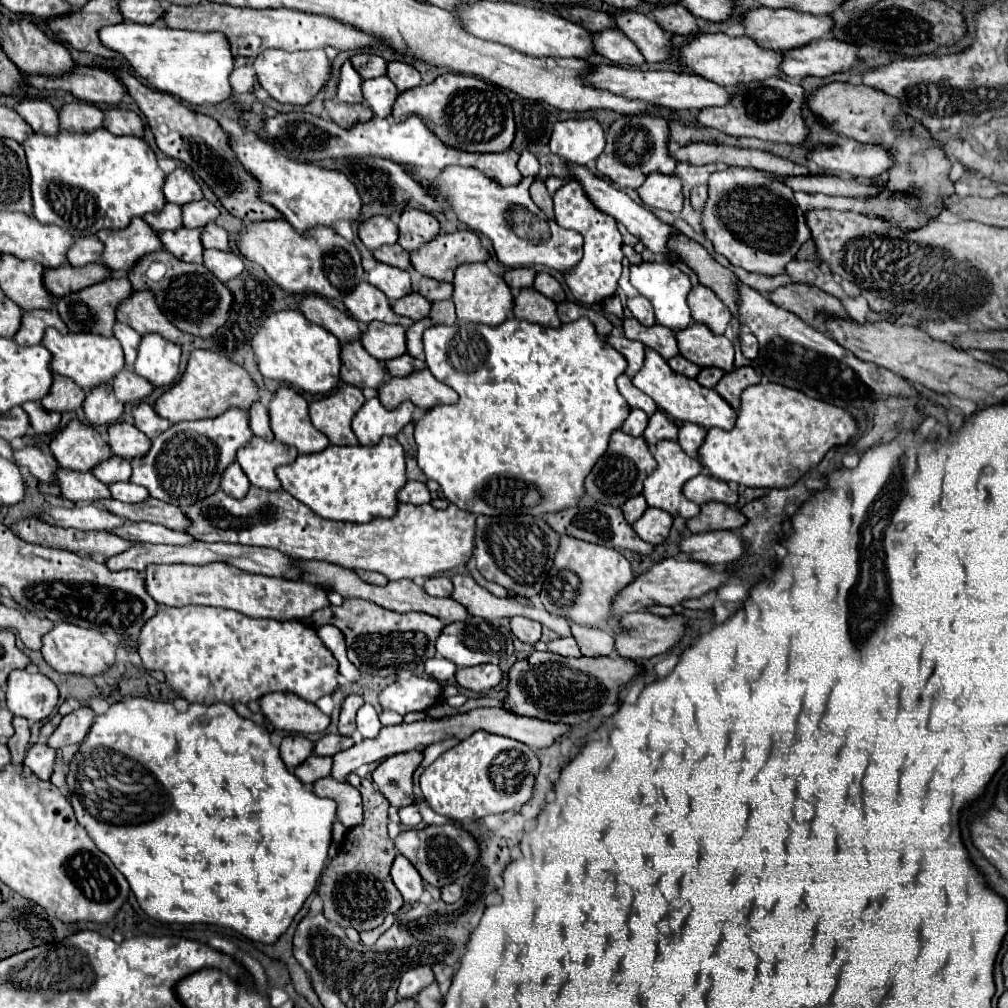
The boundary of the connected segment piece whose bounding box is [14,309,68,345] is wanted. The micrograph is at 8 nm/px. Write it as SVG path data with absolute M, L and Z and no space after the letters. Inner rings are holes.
M34 309L30 313L22 315L22 325L14 335L14 341L18 345L40 345L42 343L42 333L46 327L54 327L60 333L66 333L66 325L60 319L56 311L44 311L44 309Z

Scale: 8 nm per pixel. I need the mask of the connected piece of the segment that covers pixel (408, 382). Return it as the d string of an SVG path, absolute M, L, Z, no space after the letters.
M428 369L414 371L406 377L390 377L378 387L378 399L386 409L402 401L412 401L416 407L430 409L440 403L454 403L458 395L442 381L434 379Z

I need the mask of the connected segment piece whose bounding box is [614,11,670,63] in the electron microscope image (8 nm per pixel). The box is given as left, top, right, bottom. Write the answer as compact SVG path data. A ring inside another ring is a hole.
M626 11L616 13L614 23L640 49L648 63L658 63L670 55L668 35L658 29L658 25L650 17L636 11Z

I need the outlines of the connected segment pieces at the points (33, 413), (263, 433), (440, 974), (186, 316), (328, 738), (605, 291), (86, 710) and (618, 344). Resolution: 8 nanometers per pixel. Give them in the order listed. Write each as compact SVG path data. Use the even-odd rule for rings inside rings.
M26 401L22 405L22 409L28 413L30 419L30 427L40 435L40 433L54 433L60 427L60 415L54 411L46 411L42 409L40 403L34 401Z
M256 401L252 407L250 407L250 429L254 435L258 437L266 437L266 439L274 439L272 435L272 429L270 429L270 419L268 419L268 409Z
M436 963L436 965L432 967L432 971L434 971L434 975L436 975L436 981L438 981L440 993L444 995L444 993L448 991L448 987L450 987L450 981L452 981L452 975L454 975L454 969L452 969L452 967L446 967L446 965L442 965L442 963Z
M160 249L160 251L154 251L154 253L148 253L148 255L140 257L134 263L134 267L130 269L128 279L130 279L130 283L136 291L150 289L156 295L156 301L158 301L162 313L168 317L168 321L184 333L198 335L198 337L208 337L208 335L216 333L216 329L222 327L228 319L232 293L226 289L226 285L222 281L212 277L204 269L204 265L190 265L190 263L184 263L184 261L178 261L176 257L170 257L170 253ZM152 261L162 261L168 267L166 275L160 281L150 281L146 277L146 269Z
M324 735L316 743L314 753L316 755L324 755L324 757L332 757L338 751L344 751L344 749L348 749L352 745L354 745L354 739L352 737L346 737L346 735Z
M568 181L564 183L556 193L554 193L554 213L556 213L556 223L566 229L574 229L584 237L584 259L576 269L564 275L570 291L580 303L602 303L604 299L612 297L618 287L618 279L622 275L622 235L616 227L614 217L608 217L606 213L598 211L594 203L586 197L582 185L578 181Z
M80 707L78 711L66 715L62 719L62 723L58 725L58 729L48 737L46 745L52 749L62 749L68 745L80 745L86 739L94 717L96 715L90 707Z
M606 335L604 341L624 355L624 359L628 363L626 375L634 377L638 373L638 369L642 367L642 361L644 361L644 345L640 341L632 341L626 337L614 337L614 335Z

